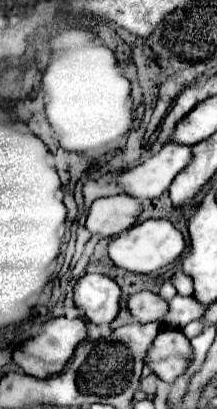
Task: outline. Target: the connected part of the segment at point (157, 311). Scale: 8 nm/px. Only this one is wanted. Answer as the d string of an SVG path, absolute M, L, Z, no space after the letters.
M138 292L128 300L128 312L140 324L162 320L168 312L168 302L164 302L154 292Z

